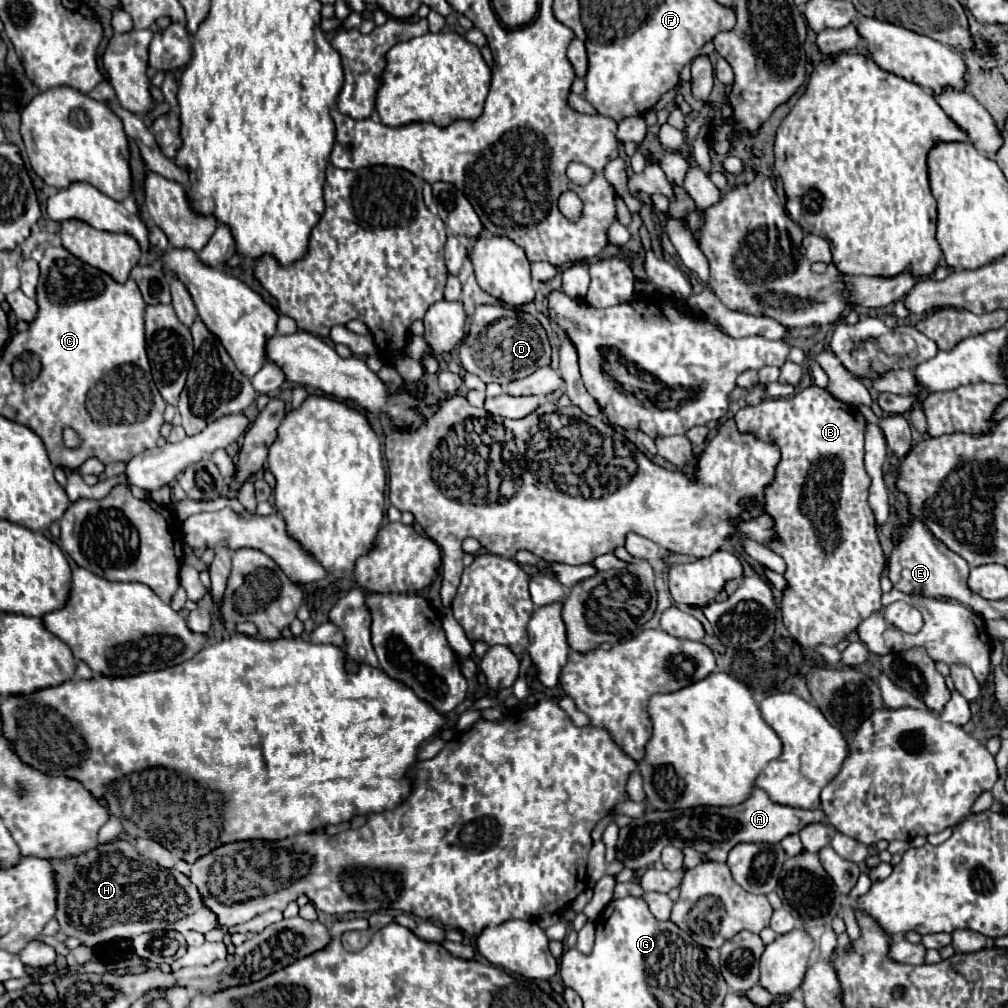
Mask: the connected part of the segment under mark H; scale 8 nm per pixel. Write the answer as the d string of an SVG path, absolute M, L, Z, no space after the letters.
M112 840L108 844L98 844L94 850L88 850L86 854L78 854L70 858L50 858L50 862L54 866L54 878L58 890L56 920L60 924L60 930L66 936L74 936L82 940L82 944L88 948L100 948L106 942L114 942L116 938L118 940L134 938L154 930L166 930L166 932L178 930L182 934L196 930L200 934L206 934L212 928L224 928L218 926L218 918L214 918L214 914L206 910L202 896L198 894L198 888L190 882L188 876L184 876L176 868L172 870L162 868L156 862L142 858L140 854L136 858L136 848L126 840Z

